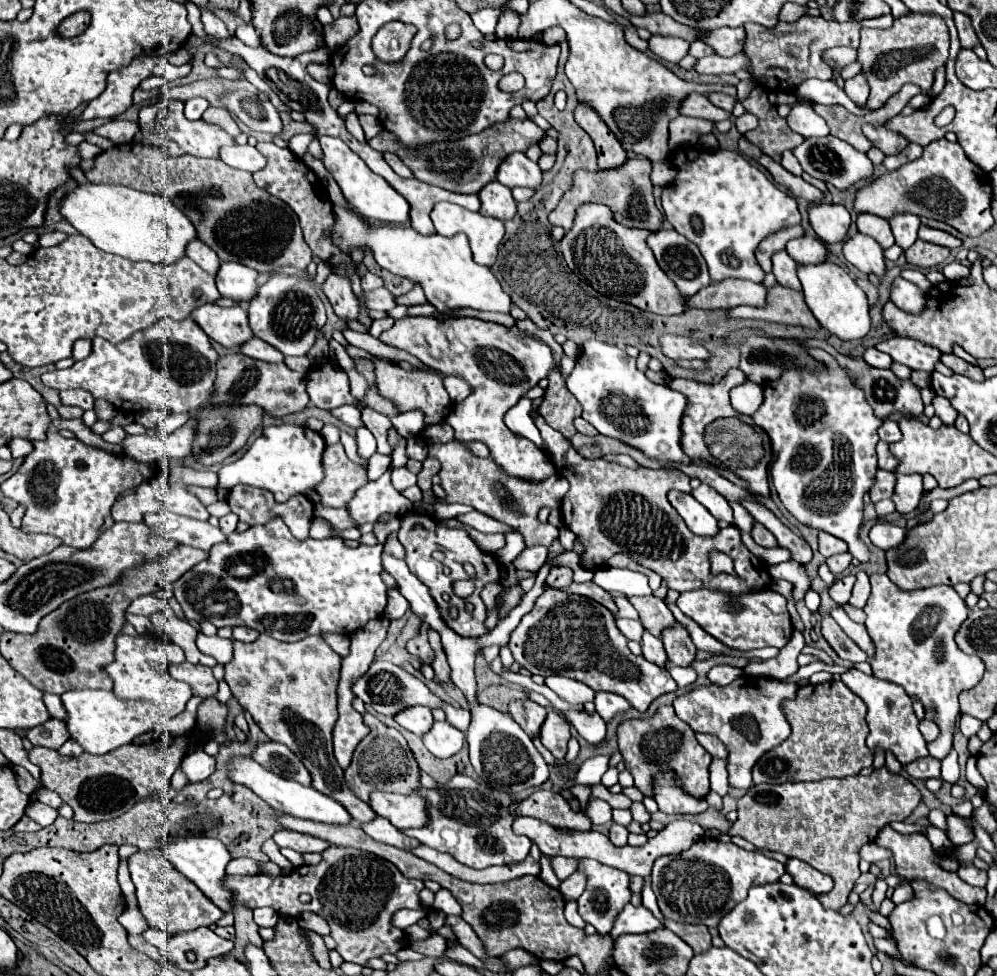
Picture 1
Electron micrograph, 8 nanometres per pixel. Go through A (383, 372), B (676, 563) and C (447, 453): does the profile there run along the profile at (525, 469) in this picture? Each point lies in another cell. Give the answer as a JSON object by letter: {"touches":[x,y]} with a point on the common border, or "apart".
{"A":{"touches":[449,412]},"B":{"touches":[552,463]},"C":{"touches":[516,475]}}

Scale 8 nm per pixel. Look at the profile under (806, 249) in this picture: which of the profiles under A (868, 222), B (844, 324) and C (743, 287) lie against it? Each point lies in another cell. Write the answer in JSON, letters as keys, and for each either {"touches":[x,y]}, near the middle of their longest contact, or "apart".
{"A":"apart","B":{"touches":[813,263]},"C":"apart"}

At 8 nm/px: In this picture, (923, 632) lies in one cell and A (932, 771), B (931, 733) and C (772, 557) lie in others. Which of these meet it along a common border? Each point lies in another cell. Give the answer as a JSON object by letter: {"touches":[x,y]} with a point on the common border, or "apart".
{"A":{"touches":[934,757]},"B":{"touches":[938,732]},"C":"apart"}

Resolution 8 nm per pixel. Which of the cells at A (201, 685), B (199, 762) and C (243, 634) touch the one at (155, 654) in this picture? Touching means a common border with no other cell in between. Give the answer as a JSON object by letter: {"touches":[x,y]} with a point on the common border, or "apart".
{"A":{"touches":[180,679]},"B":"apart","C":"apart"}

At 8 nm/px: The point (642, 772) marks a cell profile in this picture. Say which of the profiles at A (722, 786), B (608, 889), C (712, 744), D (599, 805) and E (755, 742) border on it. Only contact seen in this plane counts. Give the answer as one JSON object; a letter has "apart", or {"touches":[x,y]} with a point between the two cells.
{"A":{"touches":[708,774]},"B":"apart","C":{"touches":[702,745]},"D":"apart","E":{"touches":[682,719]}}

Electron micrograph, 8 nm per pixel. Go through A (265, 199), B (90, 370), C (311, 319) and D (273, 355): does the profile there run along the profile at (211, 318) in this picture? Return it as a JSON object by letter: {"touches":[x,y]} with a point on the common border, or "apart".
{"A":"apart","B":{"touches":[200,327]},"C":{"touches":[248,321]},"D":{"touches":[245,341]}}

